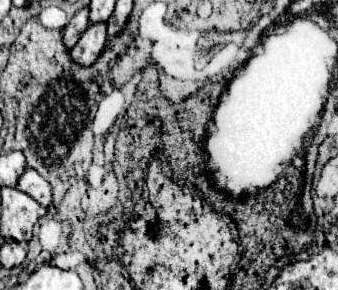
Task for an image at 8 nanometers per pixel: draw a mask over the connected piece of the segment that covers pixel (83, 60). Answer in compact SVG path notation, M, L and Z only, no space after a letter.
M95 22L83 32L81 40L71 48L71 56L81 66L91 66L101 56L105 42L107 42L107 22Z

